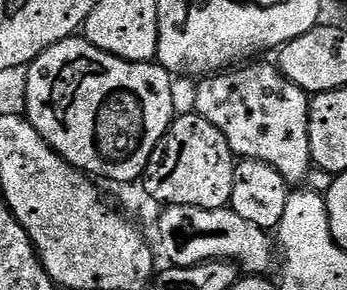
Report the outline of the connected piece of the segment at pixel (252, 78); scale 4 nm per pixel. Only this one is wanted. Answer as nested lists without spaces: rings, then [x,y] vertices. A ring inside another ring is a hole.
[[[260,62],[204,76],[197,83],[200,85],[196,88],[195,115],[206,118],[206,122],[214,122],[214,126],[222,130],[226,142],[230,142],[232,153],[240,160],[264,162],[266,166],[272,166],[289,186],[303,185],[314,168],[308,133],[309,93],[303,92],[298,86],[294,86],[294,82],[287,80],[275,63],[256,63]]]

